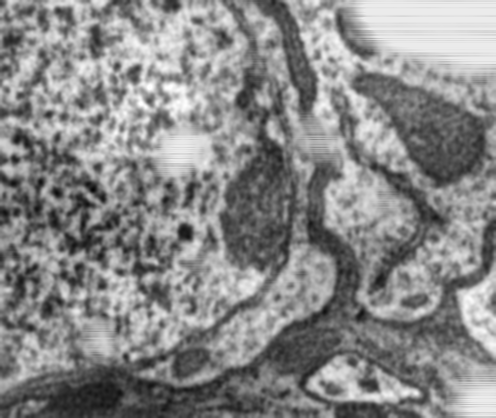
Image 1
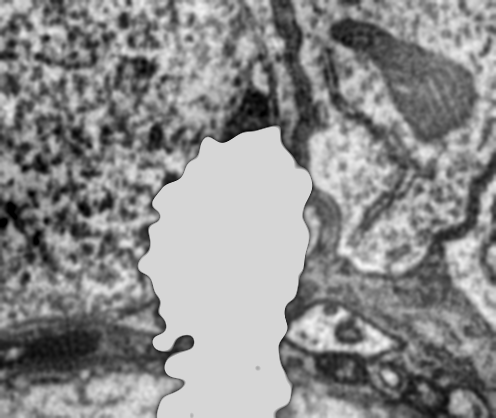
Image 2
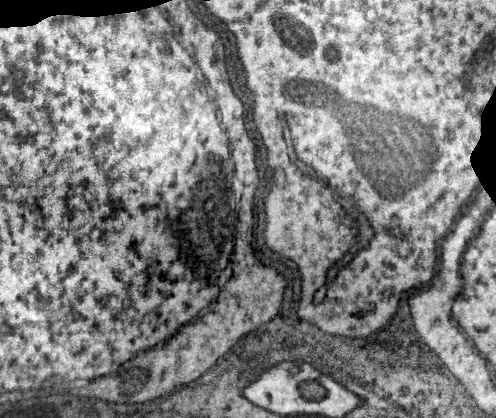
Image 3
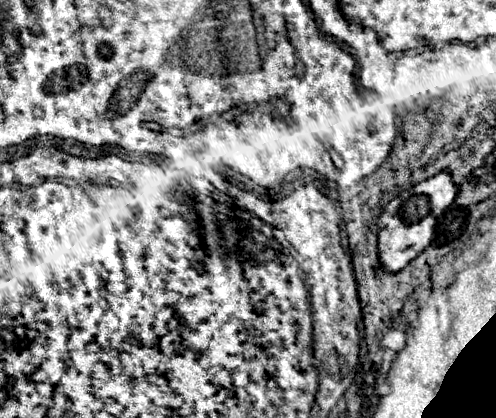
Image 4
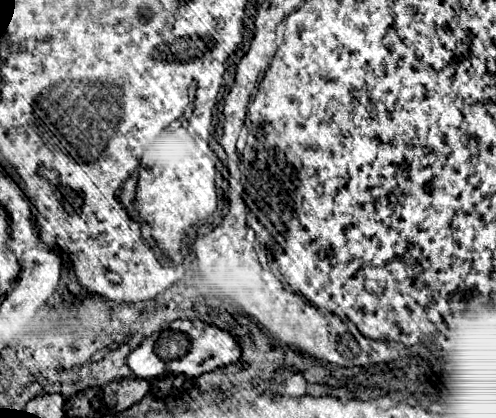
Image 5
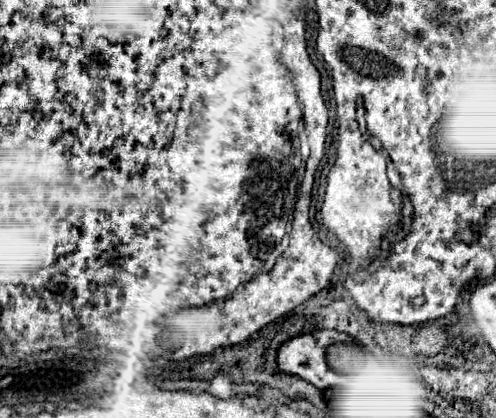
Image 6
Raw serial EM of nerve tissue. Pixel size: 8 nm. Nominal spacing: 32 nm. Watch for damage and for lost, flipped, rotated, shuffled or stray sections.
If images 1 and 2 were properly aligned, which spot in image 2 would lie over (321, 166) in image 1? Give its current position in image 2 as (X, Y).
(307, 115)

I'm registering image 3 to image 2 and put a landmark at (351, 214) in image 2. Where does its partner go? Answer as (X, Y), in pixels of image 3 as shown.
(315, 273)

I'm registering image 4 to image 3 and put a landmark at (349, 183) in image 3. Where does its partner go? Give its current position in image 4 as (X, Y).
(230, 91)

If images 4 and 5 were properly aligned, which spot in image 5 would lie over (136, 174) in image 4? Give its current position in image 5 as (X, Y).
(241, 93)

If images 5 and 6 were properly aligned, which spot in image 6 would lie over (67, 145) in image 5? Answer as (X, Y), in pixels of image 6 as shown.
(478, 176)

